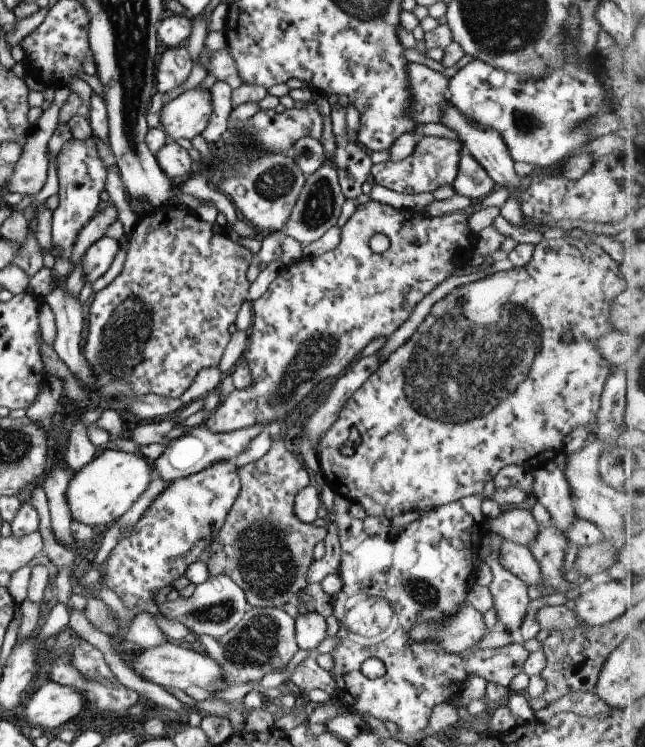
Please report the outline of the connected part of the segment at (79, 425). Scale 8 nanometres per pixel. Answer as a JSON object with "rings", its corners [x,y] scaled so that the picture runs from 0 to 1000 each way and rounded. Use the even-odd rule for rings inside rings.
{"rings":[[[127,554],[116,556],[112,562],[112,573],[105,578],[105,589],[102,589],[102,601],[99,613],[104,621],[115,632],[127,629],[133,621],[140,621],[146,616],[146,610],[152,604],[146,594],[136,586],[136,569],[127,566]]]}

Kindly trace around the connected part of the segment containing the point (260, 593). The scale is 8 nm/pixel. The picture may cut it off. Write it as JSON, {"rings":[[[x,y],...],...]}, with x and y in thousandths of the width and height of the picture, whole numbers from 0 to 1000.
{"rings":[[[437,577],[434,580],[434,586],[431,586],[428,592],[422,593],[419,602],[416,602],[416,605],[412,605],[412,608],[406,610],[406,613],[402,613],[394,618],[380,621],[378,624],[369,625],[369,635],[372,637],[374,645],[372,659],[369,660],[369,664],[366,665],[366,669],[363,671],[363,675],[360,676],[360,680],[357,681],[357,685],[353,687],[347,701],[344,701],[341,707],[341,712],[338,712],[338,715],[332,718],[330,727],[326,728],[321,736],[322,739],[326,739],[324,750],[319,752],[326,771],[333,772],[336,768],[350,768],[350,771],[355,771],[360,776],[363,776],[363,779],[366,779],[366,782],[369,782],[372,787],[375,787],[375,790],[378,790],[381,795],[381,803],[384,805],[388,813],[425,813],[437,815],[437,811],[440,811],[440,809],[456,805],[459,801],[459,795],[470,791],[471,787],[474,787],[474,783],[481,779],[478,776],[476,764],[478,760],[481,760],[481,755],[484,755],[485,736],[490,728],[493,728],[493,726],[499,726],[499,723],[504,723],[505,715],[509,715],[505,704],[488,705],[487,703],[465,699],[465,696],[462,696],[462,693],[459,693],[459,689],[456,688],[454,680],[459,663],[470,653],[474,653],[482,647],[484,635],[476,629],[476,625],[462,614],[460,610],[450,605],[450,602],[443,601],[443,597],[440,594],[440,578]]]}

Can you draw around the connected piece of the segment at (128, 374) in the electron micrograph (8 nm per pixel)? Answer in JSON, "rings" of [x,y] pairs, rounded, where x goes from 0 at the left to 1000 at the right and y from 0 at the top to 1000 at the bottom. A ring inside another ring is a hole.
{"rings":[[[260,269],[239,278],[233,284],[219,288],[202,321],[197,324],[195,348],[191,353],[189,363],[150,394],[144,394],[146,402],[140,407],[140,420],[136,420],[136,451],[130,461],[129,474],[143,493],[146,509],[140,511],[136,521],[130,518],[138,531],[149,535],[180,535],[180,533],[205,533],[214,530],[220,533],[223,527],[245,527],[260,533],[278,534],[290,519],[299,513],[304,501],[316,493],[338,490],[344,479],[347,467],[357,458],[357,448],[361,443],[366,420],[372,415],[375,406],[386,399],[384,387],[389,376],[381,372],[381,363],[388,356],[388,349],[394,340],[371,325],[361,324],[352,313],[352,305],[315,296],[307,292],[301,284],[288,276],[268,273]]]}

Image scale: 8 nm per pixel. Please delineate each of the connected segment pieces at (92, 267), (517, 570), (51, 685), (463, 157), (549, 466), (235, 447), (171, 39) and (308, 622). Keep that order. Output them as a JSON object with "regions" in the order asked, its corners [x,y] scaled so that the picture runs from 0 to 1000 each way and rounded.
{"regions":[[[[161,315],[150,321],[126,345],[130,378],[144,379],[161,367],[186,335],[181,321]]],[[[781,723],[775,731],[775,758],[809,774],[816,784],[845,784],[840,763],[817,731]]],[[[76,912],[39,938],[36,959],[53,972],[90,975],[133,952],[133,934],[115,918]]],[[[721,199],[713,203],[713,222],[704,244],[701,244],[704,254],[712,261],[724,262],[732,270],[746,269],[760,258],[769,254],[767,244],[757,236],[757,232],[747,225],[746,220]]],[[[853,617],[823,633],[828,637],[823,661],[850,683],[854,700],[878,716],[878,710],[895,691],[887,675],[887,656],[874,632],[859,617]]],[[[316,566],[305,569],[298,572],[288,581],[267,588],[256,597],[254,605],[234,618],[239,624],[239,632],[245,640],[251,640],[257,645],[267,645],[267,643],[304,635],[304,632],[329,624],[332,618],[361,617],[372,605],[381,602],[381,597],[408,576],[411,576],[411,570],[405,568],[350,578],[326,576]]],[[[257,17],[247,32],[243,51],[250,64],[273,64],[290,59],[295,43],[298,43],[295,21]]],[[[491,819],[462,822],[456,829],[456,846],[464,869],[490,876],[490,865],[505,854],[505,829]]]]}

